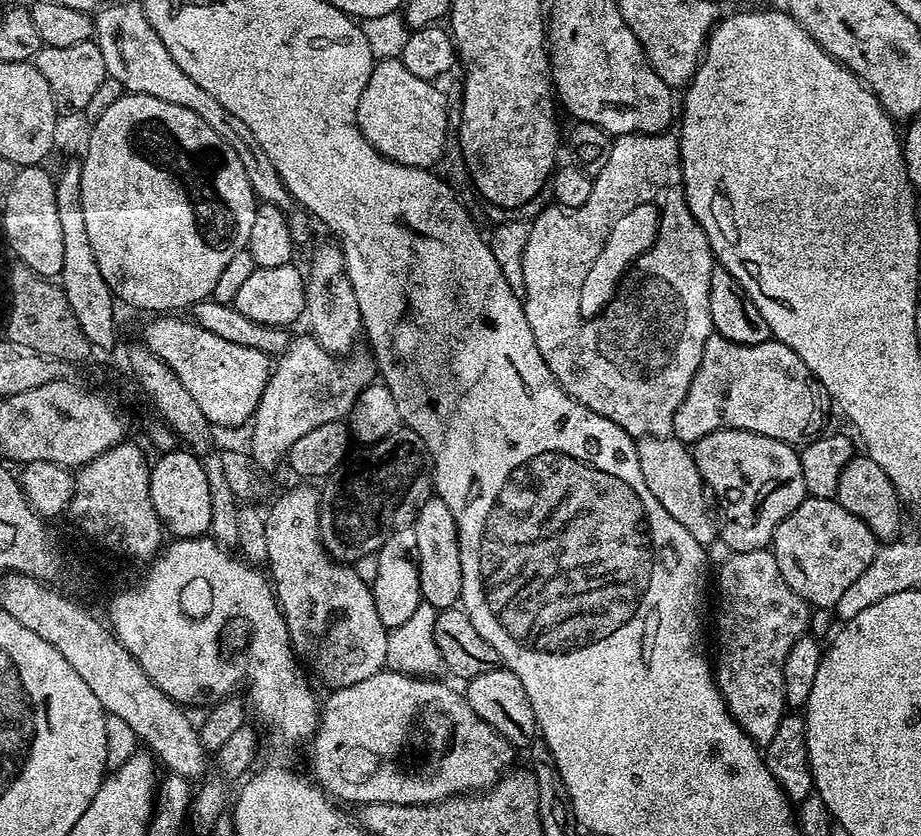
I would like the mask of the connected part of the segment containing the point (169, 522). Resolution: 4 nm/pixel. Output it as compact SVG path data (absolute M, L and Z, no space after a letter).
M191 450L180 451L165 451L161 460L151 465L150 502L161 525L173 537L189 540L205 535L210 529L210 482L206 478L203 459Z

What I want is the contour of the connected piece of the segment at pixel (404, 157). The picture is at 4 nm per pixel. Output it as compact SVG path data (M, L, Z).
M399 58L373 63L356 111L356 125L366 142L402 166L435 169L442 158L442 146L450 140L448 100L436 87L433 81L410 74Z

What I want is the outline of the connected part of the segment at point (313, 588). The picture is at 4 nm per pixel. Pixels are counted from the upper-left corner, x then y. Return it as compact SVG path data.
M300 482L297 488L282 493L272 509L267 509L264 518L268 555L266 568L276 598L283 605L284 621L288 634L292 637L293 652L306 668L308 663L307 671L313 677L316 675L322 683L329 684L329 689L335 690L354 686L354 682L362 682L365 678L385 671L390 629L382 626L382 621L378 618L371 587L358 578L352 566L333 560L325 550L320 537L320 492L311 486L311 483Z

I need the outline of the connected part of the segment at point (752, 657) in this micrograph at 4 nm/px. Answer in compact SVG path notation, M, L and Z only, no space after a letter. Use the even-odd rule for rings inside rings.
M759 548L749 552L733 552L727 557L729 560L720 568L720 581L717 582L716 588L720 591L720 601L716 604L716 660L714 656L714 675L716 686L720 689L724 705L730 710L730 714L738 722L738 726L749 736L757 746L767 746L770 738L778 734L778 722L786 715L786 701L784 699L784 683L782 682L782 666L786 666L786 654L790 654L790 646L798 642L809 631L808 612L810 606L801 596L794 594L790 586L786 586L786 578L782 578L782 570L778 570L778 562L774 554L768 548Z

